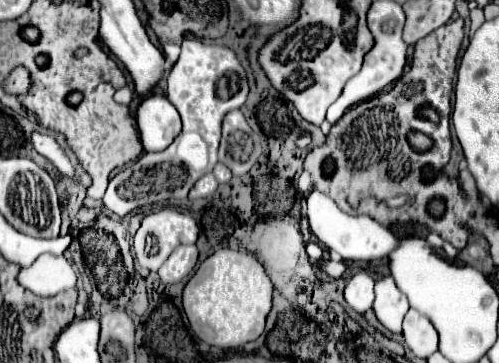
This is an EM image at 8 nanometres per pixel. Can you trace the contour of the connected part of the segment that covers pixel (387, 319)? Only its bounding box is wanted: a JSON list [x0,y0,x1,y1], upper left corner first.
[374,277,408,333]

